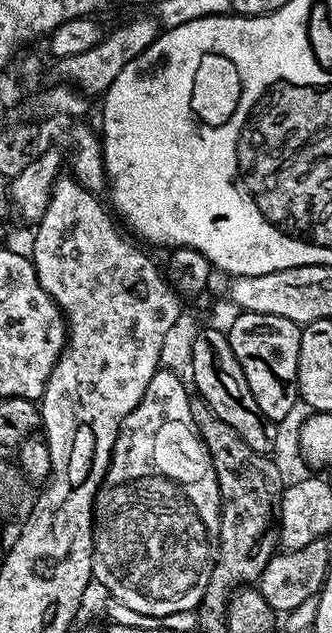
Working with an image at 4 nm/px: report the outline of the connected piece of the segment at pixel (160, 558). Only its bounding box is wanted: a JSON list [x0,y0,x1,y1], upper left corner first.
[92,368,220,617]

